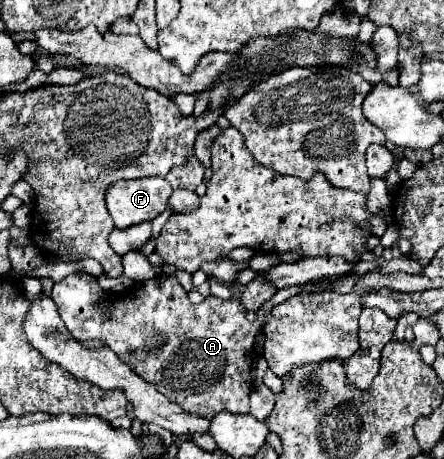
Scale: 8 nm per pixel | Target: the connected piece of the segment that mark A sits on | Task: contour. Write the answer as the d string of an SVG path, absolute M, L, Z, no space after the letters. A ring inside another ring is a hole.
M75 273L55 283L51 299L77 341L103 339L141 379L187 413L211 419L219 411L249 411L253 341L269 315L257 316L251 323L245 317L241 301L213 295L193 305L173 275L161 275L145 281L141 287L129 287L115 297L113 315L101 315L97 311L95 305L105 299L105 291L87 273Z

